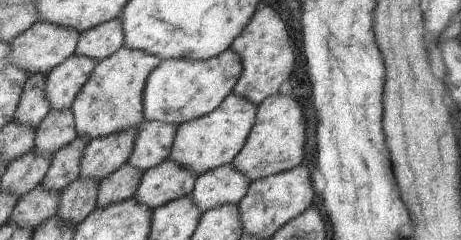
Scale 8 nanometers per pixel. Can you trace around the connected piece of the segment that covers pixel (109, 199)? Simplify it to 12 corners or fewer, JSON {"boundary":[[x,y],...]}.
{"boundary":[[126,163],[99,181],[98,206],[134,197],[143,173]]}

